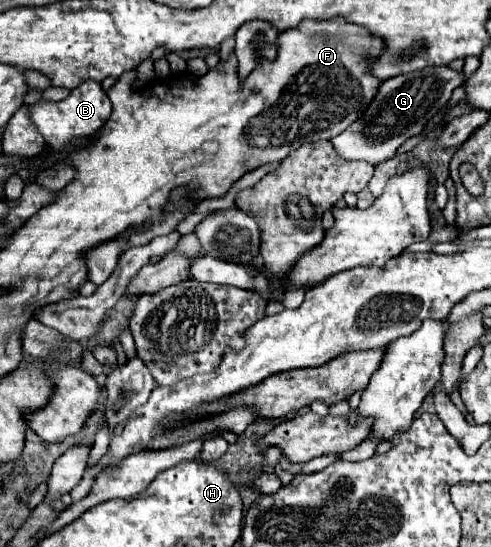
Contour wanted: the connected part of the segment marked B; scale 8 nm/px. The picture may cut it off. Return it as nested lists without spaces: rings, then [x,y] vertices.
[[[85,81],[83,85],[75,87],[67,99],[63,101],[45,101],[37,99],[29,105],[29,121],[37,127],[37,131],[43,135],[45,143],[53,151],[63,151],[71,145],[73,139],[87,139],[95,131],[99,131],[105,121],[111,115],[111,101],[107,93],[101,93],[101,85],[97,81]]]

